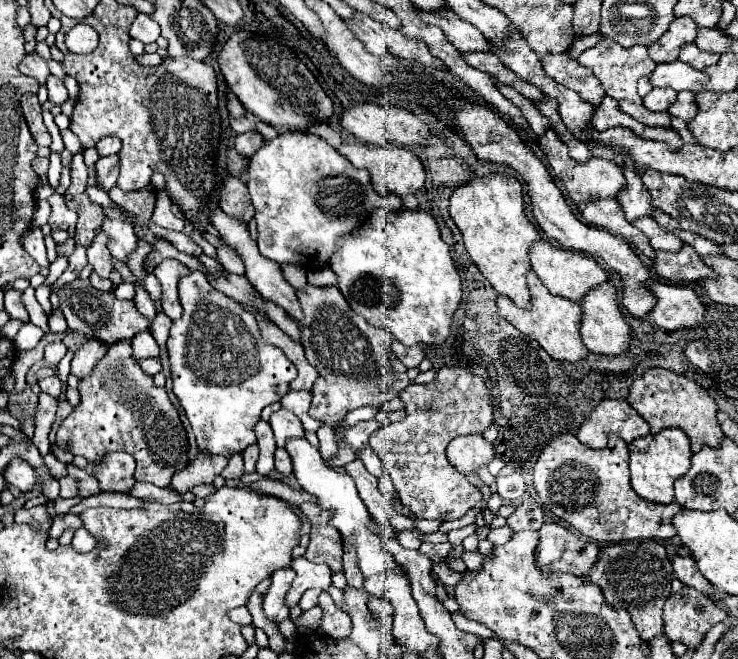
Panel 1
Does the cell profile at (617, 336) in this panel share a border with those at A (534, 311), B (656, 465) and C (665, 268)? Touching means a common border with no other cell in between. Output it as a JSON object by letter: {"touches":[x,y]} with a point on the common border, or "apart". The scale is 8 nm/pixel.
{"A":{"touches":[579,328]},"B":"apart","C":"apart"}

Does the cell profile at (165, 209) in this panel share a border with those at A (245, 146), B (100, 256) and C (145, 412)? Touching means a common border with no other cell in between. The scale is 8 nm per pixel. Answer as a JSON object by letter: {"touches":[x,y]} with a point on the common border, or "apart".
{"A":"apart","B":"apart","C":"apart"}

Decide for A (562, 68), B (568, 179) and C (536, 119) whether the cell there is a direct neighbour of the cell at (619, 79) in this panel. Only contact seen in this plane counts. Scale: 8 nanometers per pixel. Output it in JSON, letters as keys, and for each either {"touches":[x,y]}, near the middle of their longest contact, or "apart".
{"A":{"touches":[593,75]},"B":"apart","C":"apart"}

